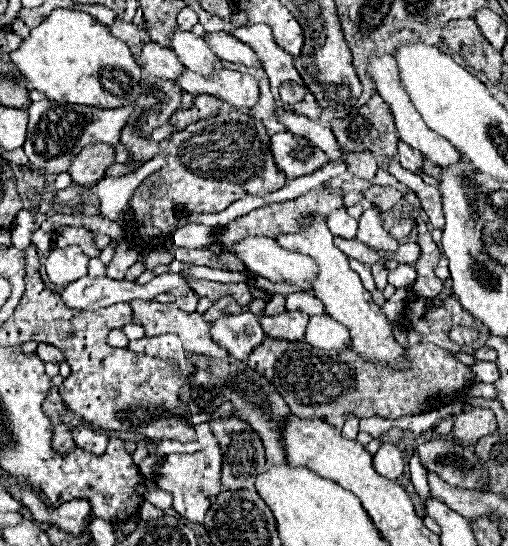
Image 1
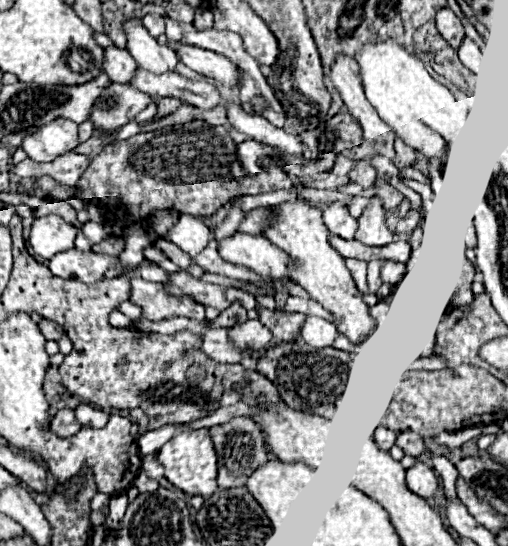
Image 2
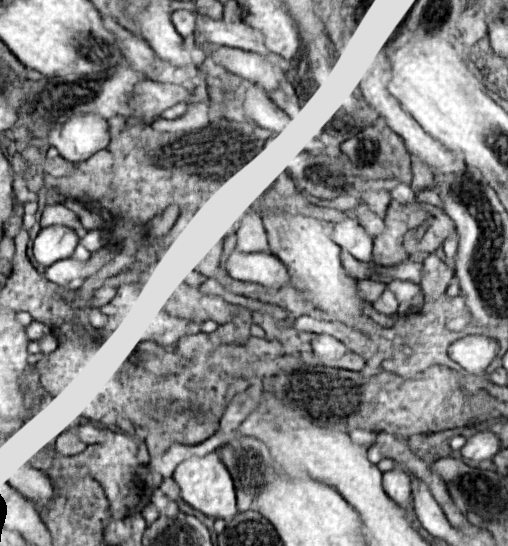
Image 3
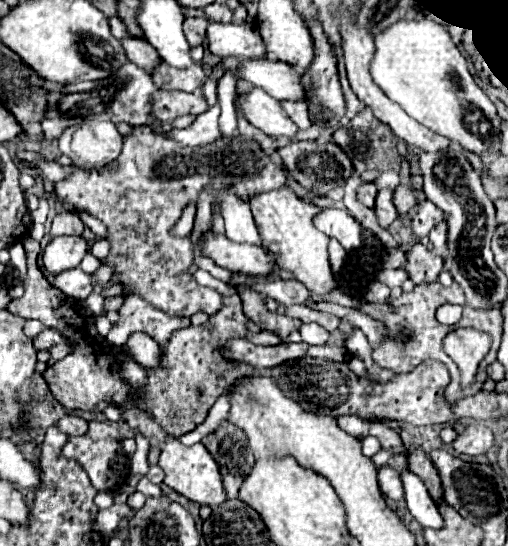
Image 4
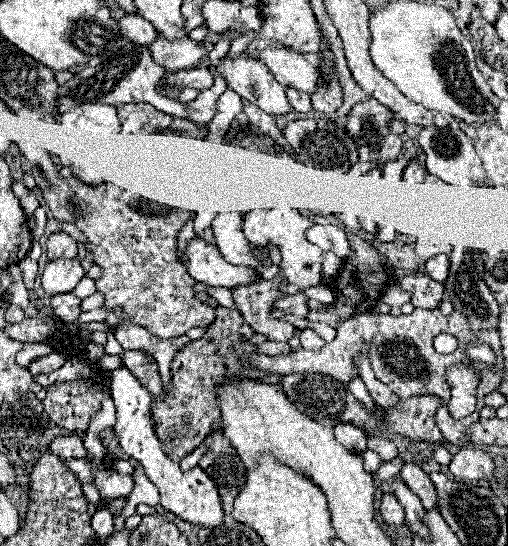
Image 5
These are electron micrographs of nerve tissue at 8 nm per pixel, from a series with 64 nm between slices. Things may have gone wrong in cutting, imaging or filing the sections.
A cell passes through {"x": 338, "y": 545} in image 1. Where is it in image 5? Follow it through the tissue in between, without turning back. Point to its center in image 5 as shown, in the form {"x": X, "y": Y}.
{"x": 292, "y": 515}

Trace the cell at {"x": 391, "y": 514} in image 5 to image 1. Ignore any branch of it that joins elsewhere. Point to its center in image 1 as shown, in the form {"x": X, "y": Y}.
{"x": 389, "y": 462}

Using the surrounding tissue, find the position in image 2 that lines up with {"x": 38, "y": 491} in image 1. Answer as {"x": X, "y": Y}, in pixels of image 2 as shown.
{"x": 41, "y": 469}

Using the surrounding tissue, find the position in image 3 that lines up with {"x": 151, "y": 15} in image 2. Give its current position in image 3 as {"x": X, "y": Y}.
{"x": 178, "y": 13}

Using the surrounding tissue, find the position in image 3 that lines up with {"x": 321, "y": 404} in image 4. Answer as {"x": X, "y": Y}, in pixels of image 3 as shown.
{"x": 331, "y": 412}

